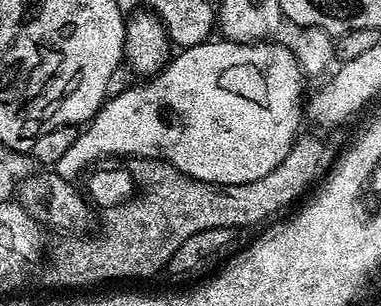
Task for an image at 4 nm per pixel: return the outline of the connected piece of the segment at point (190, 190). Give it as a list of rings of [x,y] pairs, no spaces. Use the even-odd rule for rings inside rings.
[[[302,139],[292,143],[285,161],[281,161],[281,165],[273,169],[273,173],[265,173],[265,177],[257,177],[257,181],[252,183],[237,185],[197,181],[178,171],[171,163],[163,162],[162,159],[132,158],[129,170],[138,188],[135,194],[121,205],[106,208],[94,233],[82,237],[67,237],[64,238],[64,243],[57,244],[55,252],[51,255],[51,268],[47,271],[48,281],[56,283],[59,287],[87,287],[90,283],[103,283],[106,279],[147,279],[150,275],[157,274],[159,270],[162,272],[173,257],[173,253],[177,253],[177,249],[181,249],[181,245],[185,245],[185,241],[189,241],[193,233],[222,227],[258,228],[266,224],[275,217],[270,215],[275,215],[282,207],[289,206],[298,195],[306,196],[307,186],[328,170],[326,145],[319,139]]]

